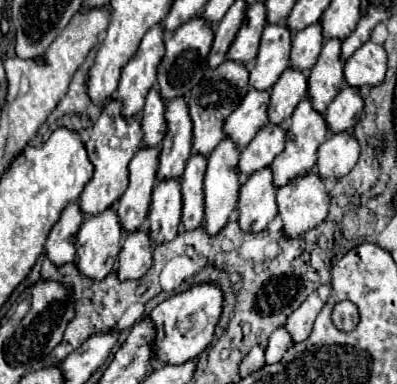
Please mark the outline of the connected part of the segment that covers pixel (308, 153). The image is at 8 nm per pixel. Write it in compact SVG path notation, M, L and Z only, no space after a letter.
M305 98L293 112L291 120L287 122L287 132L285 132L285 150L273 160L273 164L269 166L273 172L273 186L275 188L283 188L287 186L291 180L305 176L311 172L311 168L315 168L315 160L317 160L317 148L327 140L329 130L327 124L323 120L323 114L315 112L309 104L309 100Z

